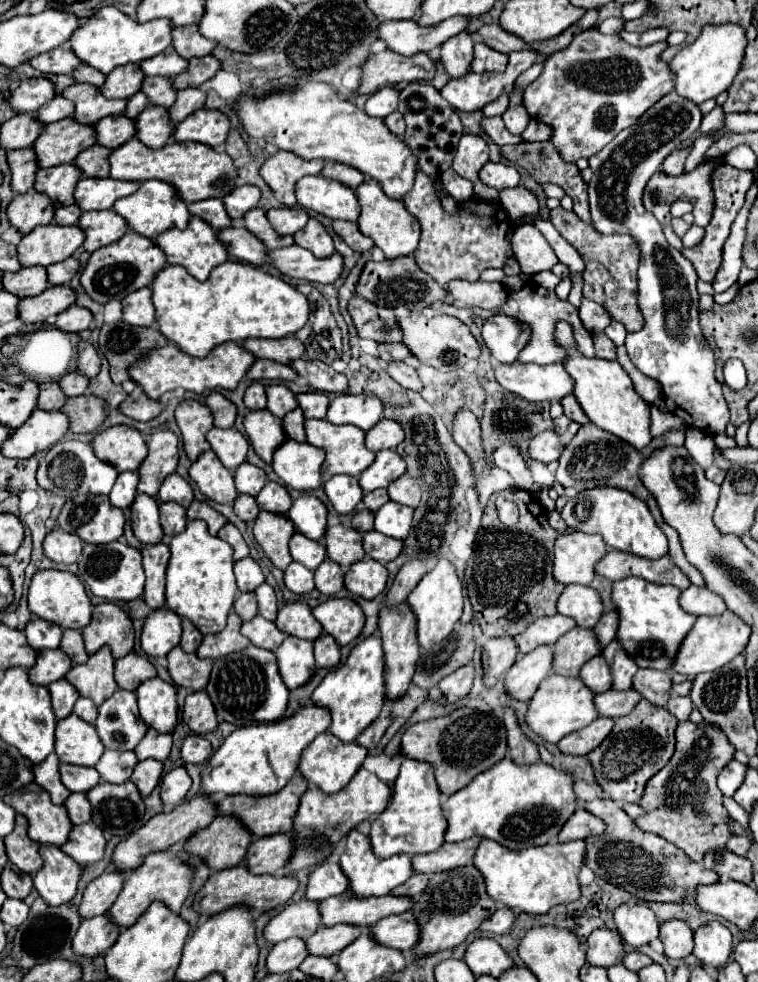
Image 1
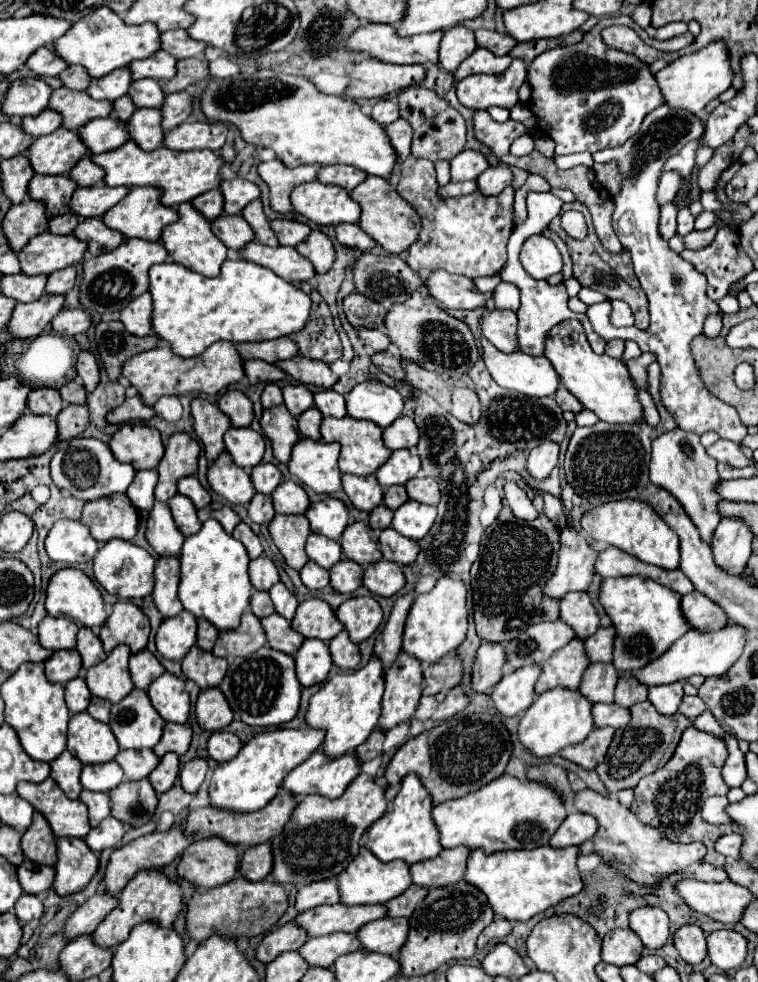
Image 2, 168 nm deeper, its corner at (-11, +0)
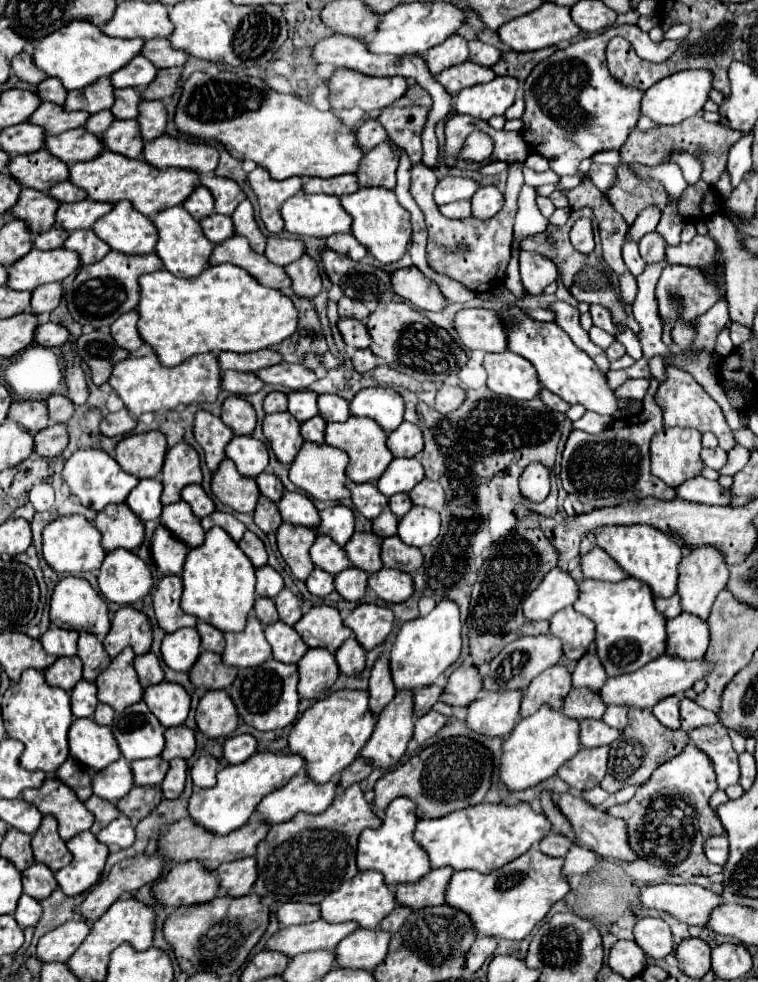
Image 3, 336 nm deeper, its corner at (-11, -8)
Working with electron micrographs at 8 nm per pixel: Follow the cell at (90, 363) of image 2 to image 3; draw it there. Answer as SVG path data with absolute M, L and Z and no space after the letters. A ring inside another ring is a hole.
M70 366L66 370L66 384L68 384L68 398L80 406L88 400L88 380L80 366Z

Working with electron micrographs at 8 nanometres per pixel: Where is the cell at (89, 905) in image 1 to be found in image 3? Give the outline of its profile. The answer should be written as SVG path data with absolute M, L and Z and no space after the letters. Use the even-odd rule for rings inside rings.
M84 918L70 920L42 936L42 942L38 942L38 958L42 962L68 962L88 934L90 924Z

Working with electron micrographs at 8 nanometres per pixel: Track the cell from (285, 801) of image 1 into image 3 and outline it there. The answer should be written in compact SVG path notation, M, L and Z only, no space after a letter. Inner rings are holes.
M184 818L180 822L174 822L162 836L160 836L160 850L172 858L174 862L186 862L186 860L202 860L206 864L208 870L216 870L220 864L224 862L232 862L232 860L240 860L240 858L246 858L246 856L256 856L256 848L258 844L266 838L270 826L256 818L256 820L250 820L246 822L242 828L226 834L226 836L218 836L214 832L208 832L204 828L200 828L198 824L194 824L194 820Z

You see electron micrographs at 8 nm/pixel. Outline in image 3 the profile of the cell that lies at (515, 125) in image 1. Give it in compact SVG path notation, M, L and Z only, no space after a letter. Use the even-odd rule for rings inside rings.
M512 162L508 164L508 182L504 190L504 206L502 212L498 212L490 220L478 220L474 216L462 218L462 220L450 220L438 212L438 206L432 198L432 192L438 184L438 178L432 168L426 164L412 164L412 184L410 194L416 200L418 208L424 212L426 226L428 226L428 264L432 270L448 274L450 278L462 282L466 288L474 292L488 292L496 286L500 286L506 278L506 266L510 262L510 244L512 244L512 226L516 216L516 198L524 184L522 180L522 168L524 162Z

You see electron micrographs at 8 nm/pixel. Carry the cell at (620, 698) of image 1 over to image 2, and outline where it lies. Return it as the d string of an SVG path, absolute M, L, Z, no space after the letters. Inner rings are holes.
M594 704L592 718L596 728L604 728L604 726L622 728L630 722L630 712L626 708L620 708L618 704Z

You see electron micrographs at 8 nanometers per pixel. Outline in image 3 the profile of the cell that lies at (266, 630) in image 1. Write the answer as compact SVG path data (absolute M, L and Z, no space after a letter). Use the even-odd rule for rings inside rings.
M282 620L266 626L264 632L266 632L266 640L272 646L272 656L278 662L296 664L308 650L308 646L302 642L298 632L292 626L284 624Z

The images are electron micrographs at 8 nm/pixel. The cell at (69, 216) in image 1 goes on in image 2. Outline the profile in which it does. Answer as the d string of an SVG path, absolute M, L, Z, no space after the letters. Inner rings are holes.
M66 212L62 216L56 216L48 222L48 230L52 234L72 234L72 230L78 224L78 216L74 216L72 212Z

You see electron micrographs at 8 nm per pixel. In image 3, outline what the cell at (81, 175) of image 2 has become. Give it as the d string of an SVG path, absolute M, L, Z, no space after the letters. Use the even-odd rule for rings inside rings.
M66 180L66 182L58 182L54 188L50 188L50 196L54 196L60 202L76 202L76 200L84 200L86 192L82 192L82 188L74 186L70 180Z

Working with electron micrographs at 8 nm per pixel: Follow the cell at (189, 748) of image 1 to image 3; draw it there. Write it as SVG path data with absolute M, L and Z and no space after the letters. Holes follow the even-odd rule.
M248 734L230 736L224 742L224 758L228 764L238 764L256 752L256 740Z

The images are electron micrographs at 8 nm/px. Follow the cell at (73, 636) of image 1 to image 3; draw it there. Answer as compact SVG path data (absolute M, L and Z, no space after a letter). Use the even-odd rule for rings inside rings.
M80 634L78 638L78 656L84 662L84 680L94 682L96 676L110 664L102 642L94 634Z

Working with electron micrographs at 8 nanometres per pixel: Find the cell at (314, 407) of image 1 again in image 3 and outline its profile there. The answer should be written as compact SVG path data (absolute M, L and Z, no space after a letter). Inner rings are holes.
M320 394L318 410L326 422L344 422L346 418L350 418L348 402L336 394Z

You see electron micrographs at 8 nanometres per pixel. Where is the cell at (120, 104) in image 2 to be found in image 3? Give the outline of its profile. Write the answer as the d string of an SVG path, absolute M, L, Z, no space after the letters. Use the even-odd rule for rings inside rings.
M102 110L102 112L96 112L94 116L90 116L90 120L86 122L86 130L90 130L92 134L96 136L102 136L114 122L114 114L110 110Z

